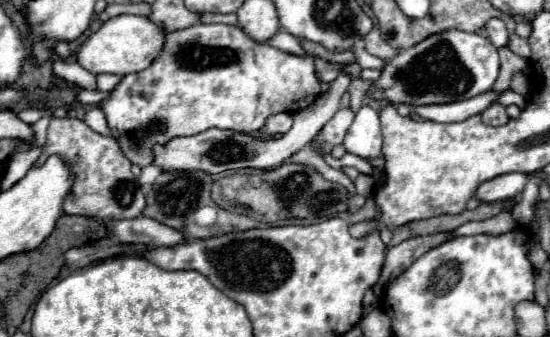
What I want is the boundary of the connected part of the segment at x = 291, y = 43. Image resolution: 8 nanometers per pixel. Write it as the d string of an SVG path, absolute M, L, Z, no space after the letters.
M284 30L276 32L276 34L268 40L268 44L274 46L274 48L280 48L280 50L284 50L284 52L290 52L290 54L298 54L298 56L304 56L304 54L306 54L304 48L300 46L298 38L292 36L292 34L288 34L288 32L284 32Z

